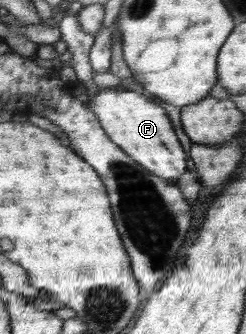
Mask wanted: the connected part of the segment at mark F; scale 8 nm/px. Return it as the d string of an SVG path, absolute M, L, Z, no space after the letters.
M122 87L103 88L97 97L90 97L89 104L100 117L101 125L111 140L150 173L176 181L187 172L187 155L169 123L169 117L165 115L165 109L159 104L141 93Z

